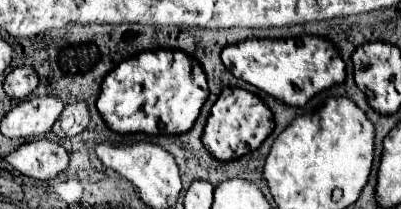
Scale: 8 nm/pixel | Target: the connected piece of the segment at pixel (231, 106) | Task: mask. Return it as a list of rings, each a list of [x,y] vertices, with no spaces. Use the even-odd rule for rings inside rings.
[[[225,87],[211,107],[211,115],[205,125],[203,145],[219,161],[233,161],[249,151],[255,151],[273,131],[273,115],[267,105],[253,93],[237,87]]]

